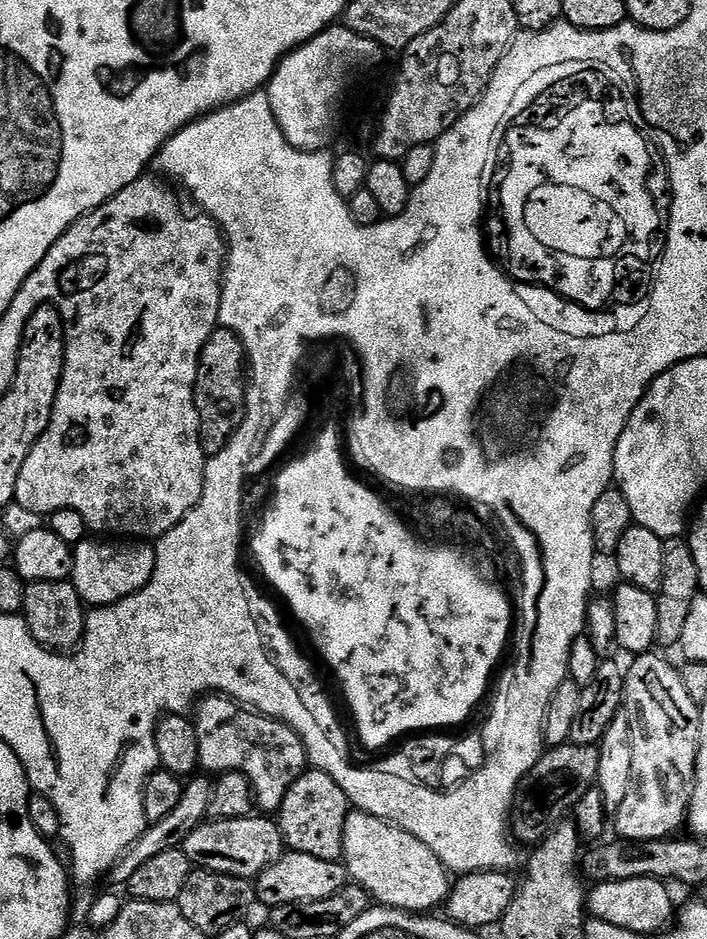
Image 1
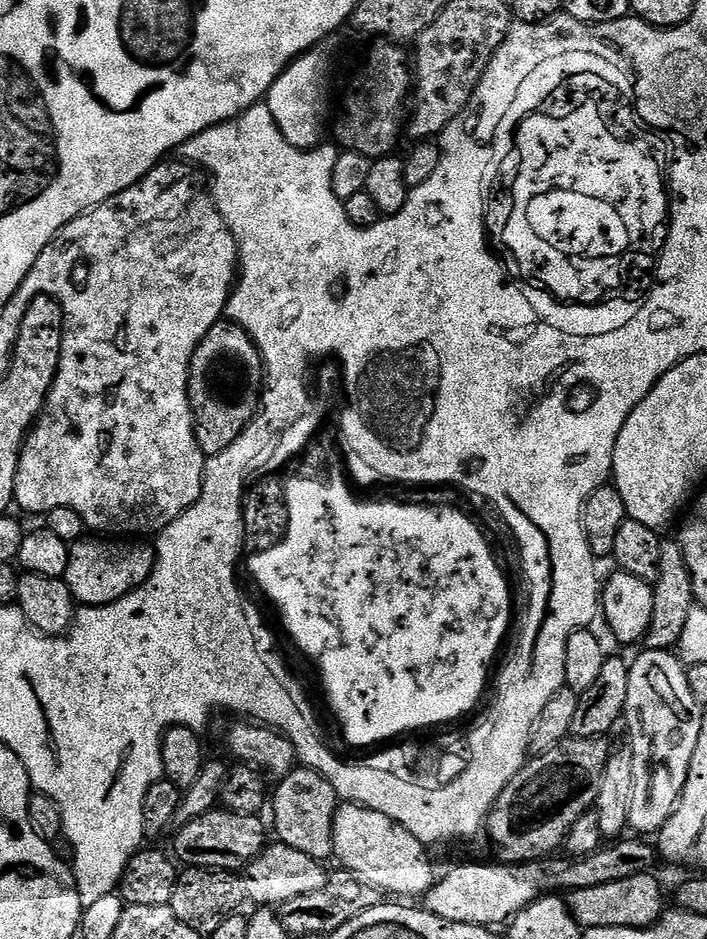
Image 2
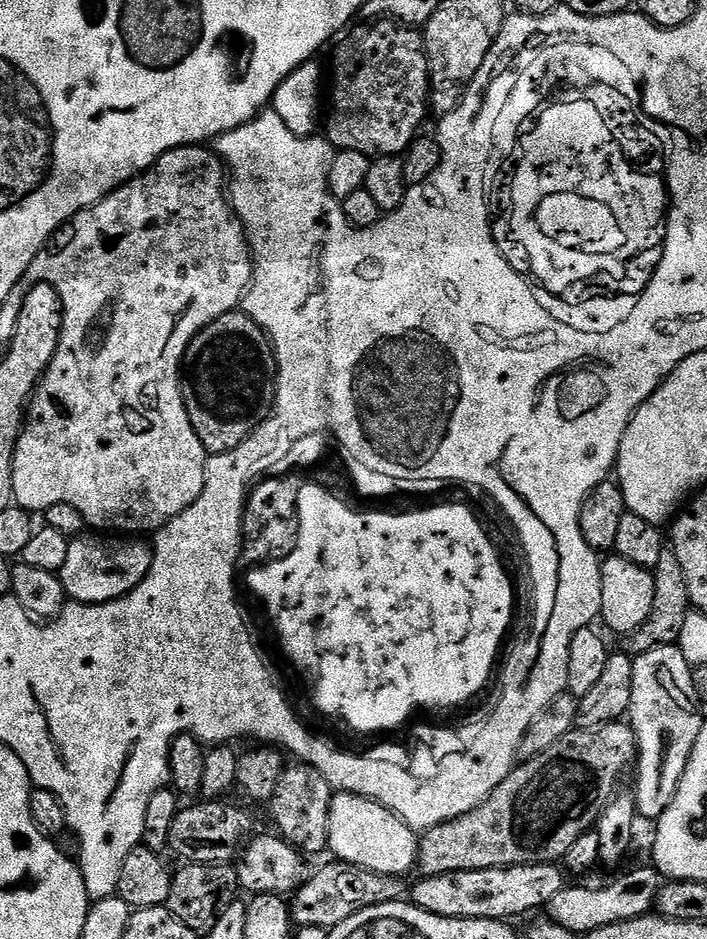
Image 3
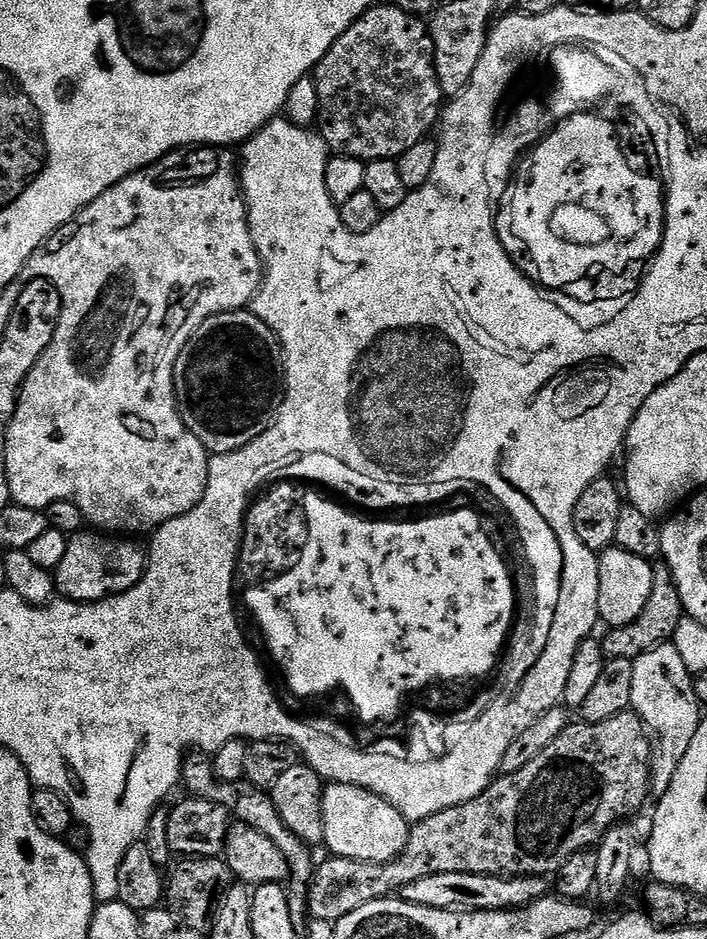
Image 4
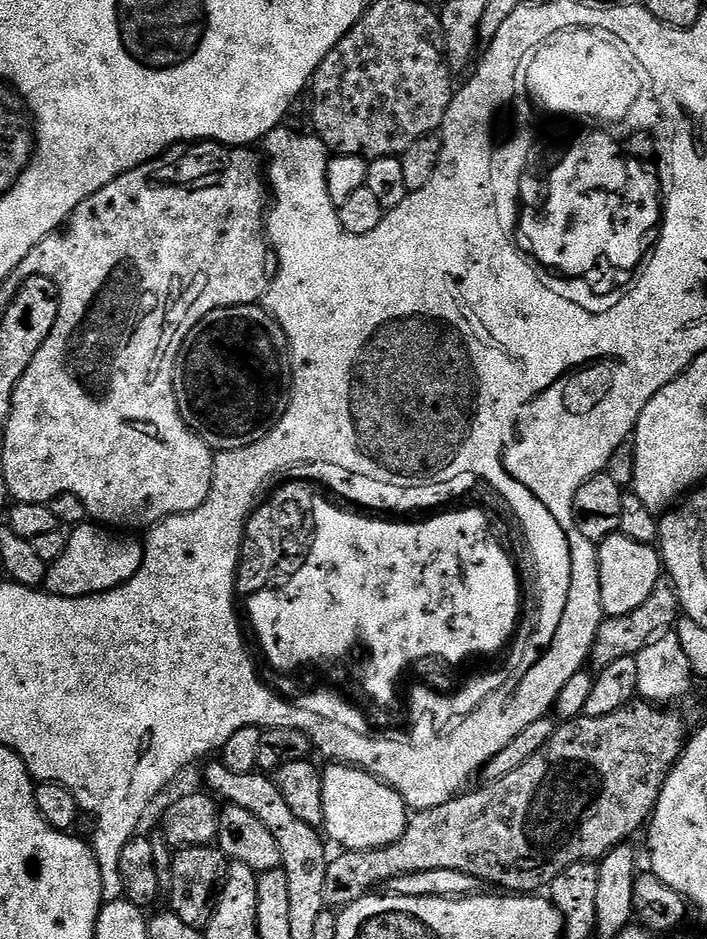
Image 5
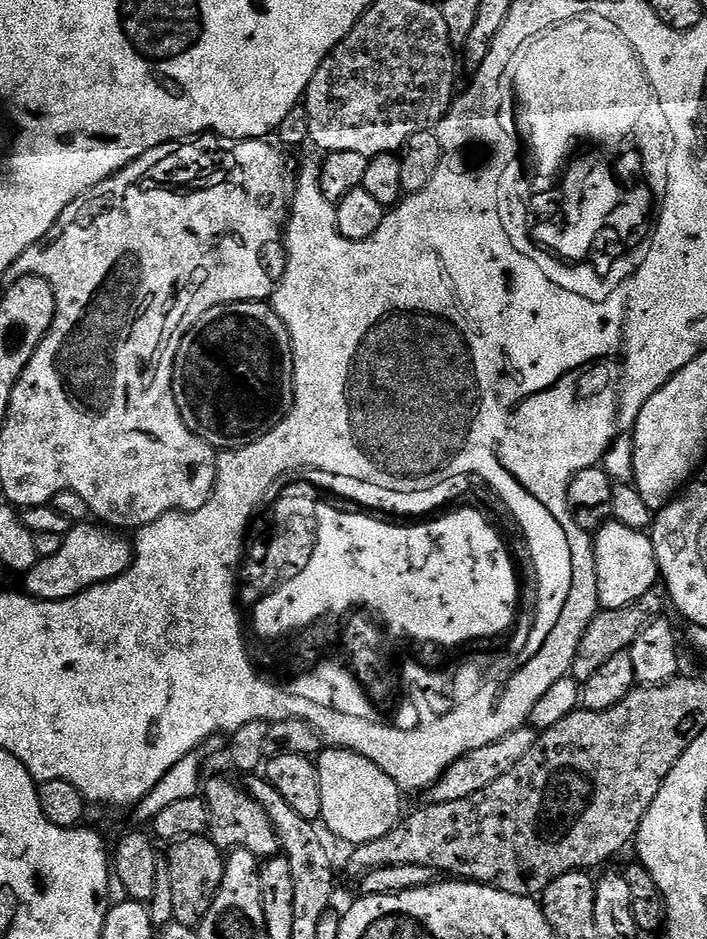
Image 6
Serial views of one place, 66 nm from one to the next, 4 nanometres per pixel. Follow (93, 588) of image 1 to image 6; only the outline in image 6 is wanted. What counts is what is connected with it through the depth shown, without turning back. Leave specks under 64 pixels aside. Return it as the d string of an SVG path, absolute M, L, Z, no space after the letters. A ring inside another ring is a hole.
M76 522L64 537L62 550L53 556L41 556L30 571L23 573L23 591L36 600L69 600L86 590L90 590L99 584L105 584L107 580L118 578L132 565L134 555L134 544L131 539L123 540L119 531L107 526L101 526L96 522Z

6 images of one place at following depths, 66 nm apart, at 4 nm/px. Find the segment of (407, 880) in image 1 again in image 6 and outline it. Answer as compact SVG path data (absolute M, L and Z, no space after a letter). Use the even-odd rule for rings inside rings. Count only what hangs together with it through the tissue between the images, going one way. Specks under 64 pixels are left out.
M328 746L315 757L315 762L318 786L322 786L320 820L323 827L328 827L338 839L345 840L348 846L374 842L374 838L390 834L394 825L400 823L402 789L396 785L394 778L390 778L390 774L374 766L370 758L362 758L362 754L345 748Z

